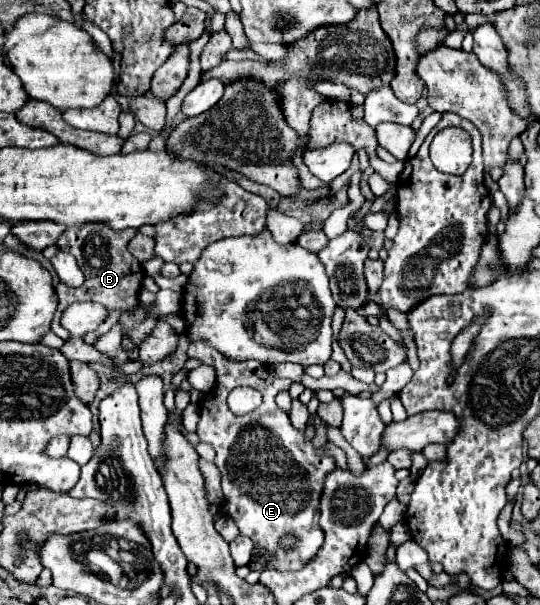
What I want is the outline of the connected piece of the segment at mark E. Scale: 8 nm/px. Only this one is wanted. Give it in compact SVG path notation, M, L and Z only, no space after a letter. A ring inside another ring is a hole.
M206 342L190 344L186 354L216 370L216 386L200 398L200 420L196 434L216 452L214 464L222 474L224 490L222 512L236 522L240 534L250 536L254 544L266 548L261 557L248 564L248 568L260 573L269 569L292 572L304 568L324 542L324 532L318 524L318 504L324 478L332 468L336 468L334 458L318 454L318 448L322 448L328 440L324 422L316 418L316 438L306 442L304 434L290 424L288 414L282 412L274 400L278 392L292 386L292 380L276 378L257 360L228 360ZM240 380L244 380L242 384L254 386L262 394L260 408L246 416L234 416L226 404L228 392L232 386L238 386ZM286 532L298 538L296 548L284 550L281 547L280 538Z

